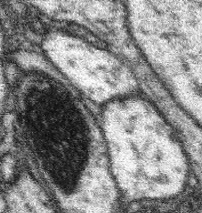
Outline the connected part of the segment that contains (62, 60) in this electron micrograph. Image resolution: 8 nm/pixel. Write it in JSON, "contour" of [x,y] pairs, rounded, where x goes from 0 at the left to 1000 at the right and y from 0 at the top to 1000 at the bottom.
{"contour":[[[277,117],[218,136],[223,155],[188,164],[183,207],[282,329],[376,413],[386,441],[421,441],[495,498],[569,465],[614,465],[634,446],[698,441],[673,347],[520,221],[431,197]]]}

